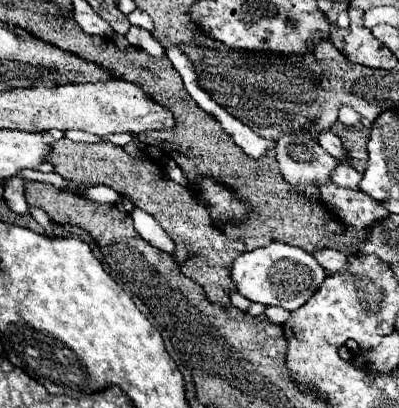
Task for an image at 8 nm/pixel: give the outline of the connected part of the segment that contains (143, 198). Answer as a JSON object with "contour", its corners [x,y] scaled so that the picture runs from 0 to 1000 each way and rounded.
{"contour":[[[138,343],[123,353],[128,373],[113,387],[113,397],[133,402],[133,422],[178,446],[188,461],[218,461],[263,451],[283,461],[293,475],[323,485],[343,510],[378,525],[424,574],[424,583],[439,593],[439,642],[454,657],[454,667],[474,681],[484,681],[494,696],[509,701],[514,721],[529,740],[544,740],[554,750],[574,750],[574,711],[589,711],[574,681],[574,642],[614,618],[604,593],[574,588],[554,564],[539,554],[524,554],[524,529],[464,466],[454,466],[454,451],[429,446],[419,426],[409,426],[409,412],[398,412],[393,397],[373,397],[358,387],[323,382],[303,358],[273,353],[273,348],[243,348],[243,353],[203,353],[178,343]]]}

